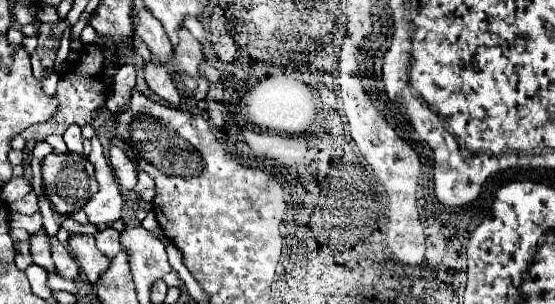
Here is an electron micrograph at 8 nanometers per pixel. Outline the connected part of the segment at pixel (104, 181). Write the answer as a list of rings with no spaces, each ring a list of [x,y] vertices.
[[[98,137],[92,139],[92,153],[90,153],[90,163],[94,165],[94,177],[100,185],[98,193],[90,197],[90,201],[84,205],[84,213],[88,215],[92,225],[98,223],[114,223],[120,219],[122,213],[122,193],[116,183],[116,177],[112,175],[110,165],[104,159],[102,145]]]

